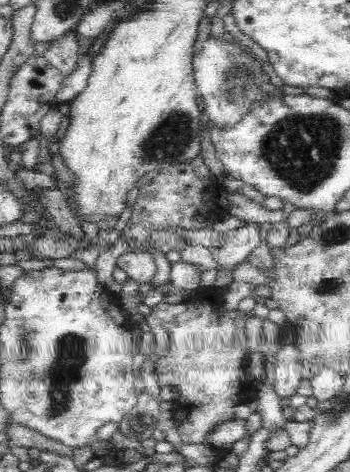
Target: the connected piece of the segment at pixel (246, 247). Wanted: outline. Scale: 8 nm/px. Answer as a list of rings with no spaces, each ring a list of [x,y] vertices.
[[[245,222],[235,232],[229,230],[225,234],[222,247],[212,250],[212,257],[225,270],[235,268],[249,256],[249,252],[253,252],[262,242],[265,242],[263,238],[265,228],[266,226],[257,222]]]

